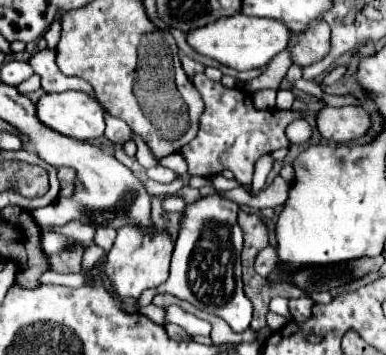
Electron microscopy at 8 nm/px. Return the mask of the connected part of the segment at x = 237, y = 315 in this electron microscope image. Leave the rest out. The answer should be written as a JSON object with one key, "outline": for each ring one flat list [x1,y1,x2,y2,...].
{"outline":[[220,190,192,204,186,204,172,252,170,276,164,284,146,290,138,298,138,308,150,304,156,294,172,294,180,300,188,300,208,314,222,316,232,332,244,332,252,320,252,304,242,292,242,230,236,222,236,214,238,204,234,200,228,200]]}

